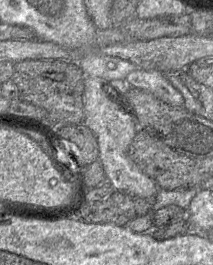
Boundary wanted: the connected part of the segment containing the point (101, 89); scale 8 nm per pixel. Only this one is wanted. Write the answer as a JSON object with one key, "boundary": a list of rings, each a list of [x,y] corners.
{"boundary":[[[85,76],[83,124],[94,133],[97,139],[98,160],[104,168],[106,179],[111,182],[115,191],[140,198],[154,198],[159,190],[157,184],[141,171],[129,155],[129,147],[138,131],[138,124],[133,114],[124,111],[108,97],[107,92],[112,86],[121,87],[124,96],[131,88],[134,88],[127,83],[126,78],[124,80],[106,81],[98,77]]]}

